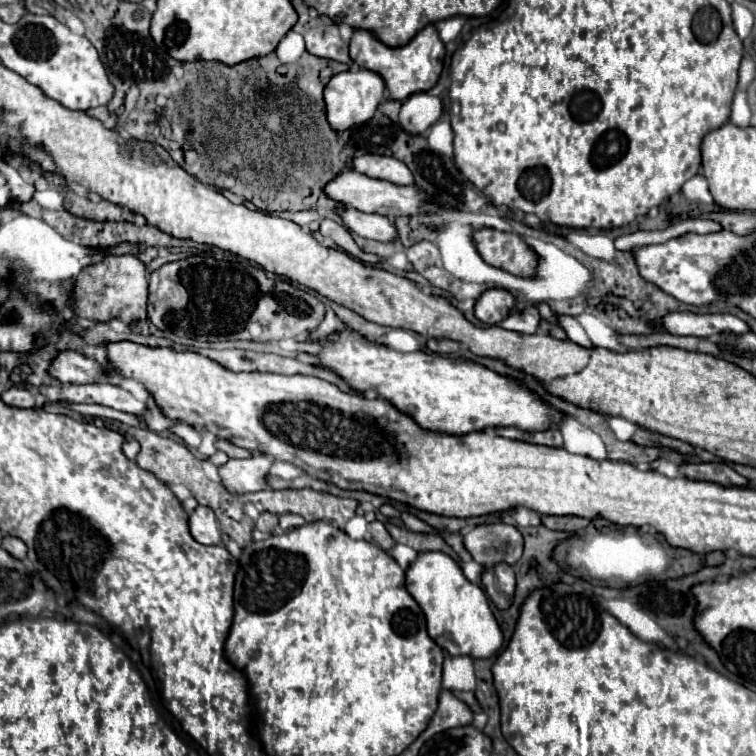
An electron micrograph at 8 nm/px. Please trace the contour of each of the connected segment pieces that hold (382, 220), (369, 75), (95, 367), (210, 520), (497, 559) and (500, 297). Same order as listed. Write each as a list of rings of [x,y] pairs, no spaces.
[[[342,209],[340,217],[344,219],[346,227],[350,231],[358,233],[360,237],[374,239],[380,243],[398,239],[398,229],[396,229],[394,221],[386,215],[368,215],[368,213],[360,213],[356,209]]]
[[[360,69],[356,73],[352,71],[344,71],[344,73],[338,73],[334,75],[326,89],[324,89],[324,101],[326,101],[326,119],[330,123],[330,127],[334,131],[346,131],[358,123],[366,123],[374,117],[374,111],[378,107],[378,103],[382,101],[384,97],[384,91],[386,91],[386,85],[384,85],[384,79],[374,73],[374,71],[368,71],[368,69]]]
[[[58,351],[48,367],[52,379],[60,383],[94,383],[98,377],[108,377],[104,367],[90,357],[84,357],[76,351]]]
[[[198,505],[192,515],[188,517],[188,527],[190,527],[190,535],[194,537],[194,541],[202,543],[202,545],[218,545],[220,543],[220,529],[214,517],[214,511],[210,507],[202,507]]]
[[[508,523],[478,525],[464,533],[464,545],[482,567],[494,567],[498,563],[516,565],[522,557],[522,533]]]
[[[488,289],[476,301],[474,317],[484,325],[498,325],[514,307],[514,297],[504,289]]]

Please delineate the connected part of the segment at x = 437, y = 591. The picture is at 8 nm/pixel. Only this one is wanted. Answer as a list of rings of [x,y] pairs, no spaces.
[[[418,553],[416,561],[406,569],[406,589],[426,615],[428,635],[448,655],[470,655],[474,659],[488,659],[500,651],[504,635],[490,611],[484,591],[478,585],[470,583],[458,563],[446,553]]]

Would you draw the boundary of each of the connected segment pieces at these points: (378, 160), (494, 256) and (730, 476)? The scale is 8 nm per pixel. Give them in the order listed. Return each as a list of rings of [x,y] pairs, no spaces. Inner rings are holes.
[[[360,155],[352,159],[352,169],[358,173],[364,173],[368,177],[374,179],[382,179],[382,181],[390,181],[394,185],[412,185],[412,173],[410,169],[394,159],[394,157],[386,157],[386,155]]]
[[[494,229],[474,231],[474,241],[480,255],[492,267],[504,269],[518,277],[534,277],[538,269],[538,255],[516,233],[500,233]]]
[[[688,463],[688,465],[682,465],[680,471],[688,479],[710,481],[710,483],[718,483],[722,487],[752,487],[748,479],[738,475],[726,463],[700,463],[700,465]]]

